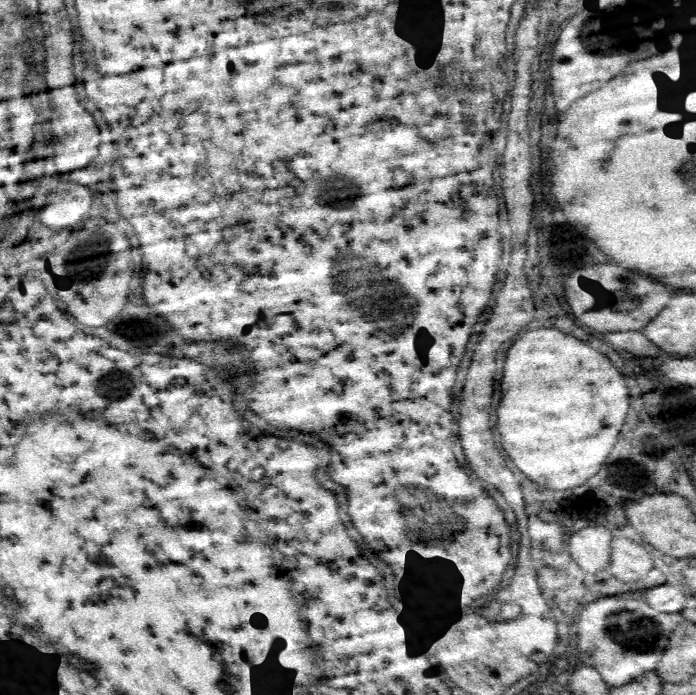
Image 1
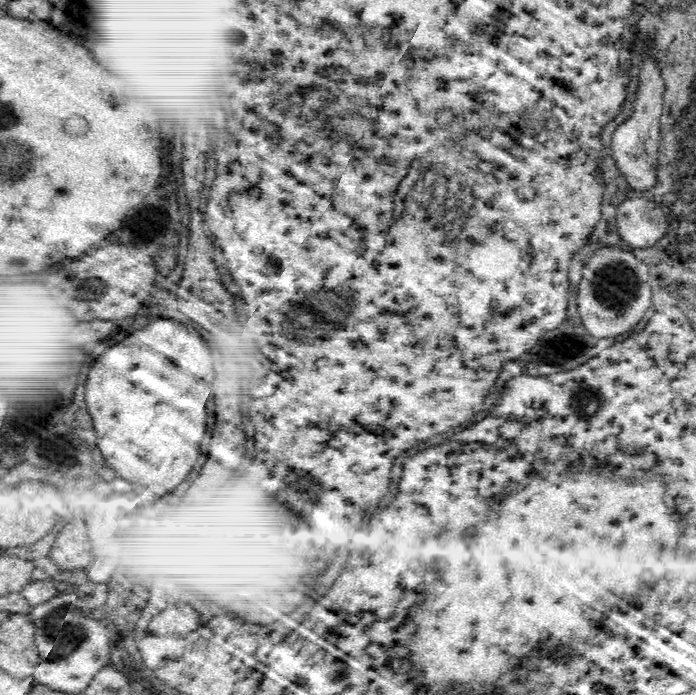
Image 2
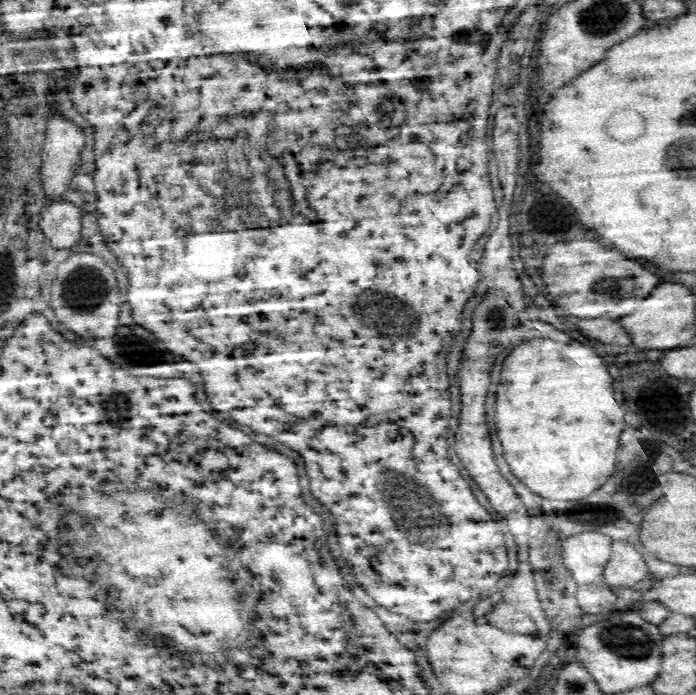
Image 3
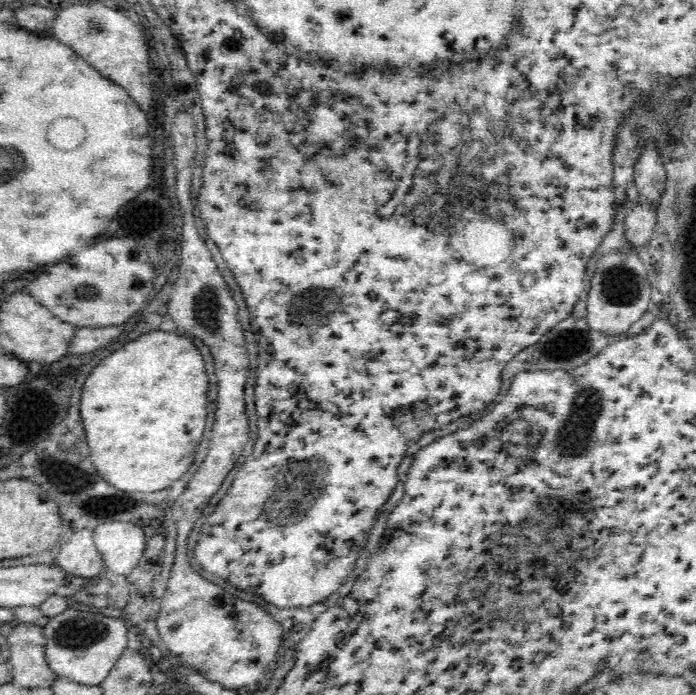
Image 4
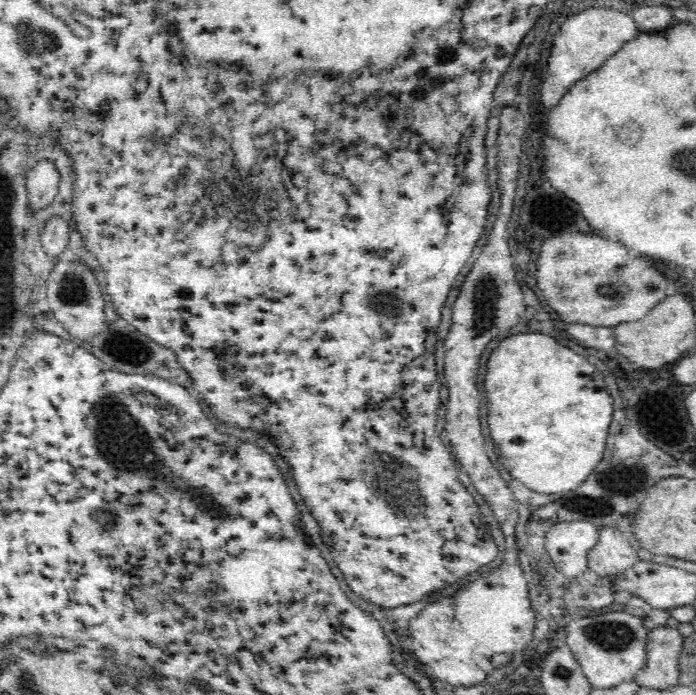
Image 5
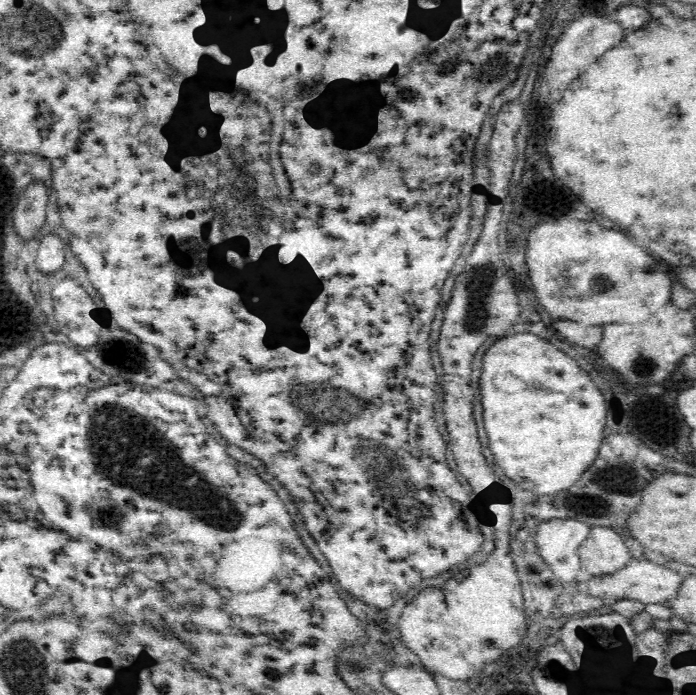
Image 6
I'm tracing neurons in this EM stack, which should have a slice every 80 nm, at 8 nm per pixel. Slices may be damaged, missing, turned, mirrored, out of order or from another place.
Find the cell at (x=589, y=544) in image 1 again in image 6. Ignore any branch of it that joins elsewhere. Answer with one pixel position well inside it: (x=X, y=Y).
(x=558, y=541)

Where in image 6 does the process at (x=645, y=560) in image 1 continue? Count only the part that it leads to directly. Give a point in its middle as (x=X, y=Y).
(x=603, y=552)

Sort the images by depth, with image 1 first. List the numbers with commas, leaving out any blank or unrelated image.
1, 2, 3, 4, 5, 6

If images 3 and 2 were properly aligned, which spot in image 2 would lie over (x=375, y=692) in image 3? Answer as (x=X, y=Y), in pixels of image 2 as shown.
(x=313, y=692)

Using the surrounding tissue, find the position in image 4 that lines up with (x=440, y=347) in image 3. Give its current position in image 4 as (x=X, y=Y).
(x=261, y=338)

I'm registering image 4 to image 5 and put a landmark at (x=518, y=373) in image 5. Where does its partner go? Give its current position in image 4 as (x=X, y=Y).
(x=177, y=373)

